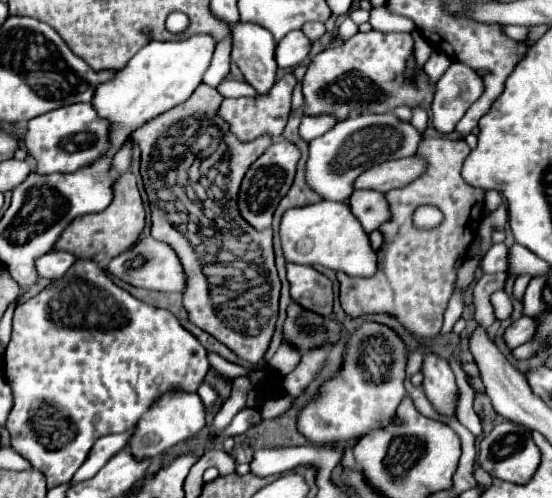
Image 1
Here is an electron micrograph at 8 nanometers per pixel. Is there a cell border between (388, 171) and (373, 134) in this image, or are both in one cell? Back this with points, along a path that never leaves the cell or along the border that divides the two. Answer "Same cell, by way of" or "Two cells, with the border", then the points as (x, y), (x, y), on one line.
Two cells, with the border (354, 191), (354, 181), (365, 170), (375, 166), (376, 163), (380, 164), (390, 161), (390, 159), (408, 158), (417, 154)

